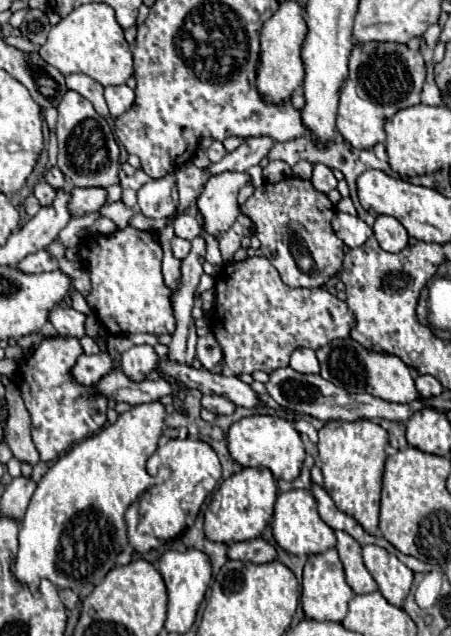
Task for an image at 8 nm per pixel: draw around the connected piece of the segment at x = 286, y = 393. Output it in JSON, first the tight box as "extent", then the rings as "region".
{"extent":[264,367,424,421],"region":[[[280,367],[268,373],[268,381],[264,383],[268,395],[286,409],[322,419],[322,421],[332,421],[332,419],[342,419],[342,421],[356,421],[356,419],[394,419],[394,421],[408,421],[410,415],[418,409],[424,409],[422,401],[412,401],[412,403],[388,403],[384,399],[378,399],[370,393],[346,393],[346,389],[322,379],[320,375],[304,375],[294,371],[292,367]]]}

